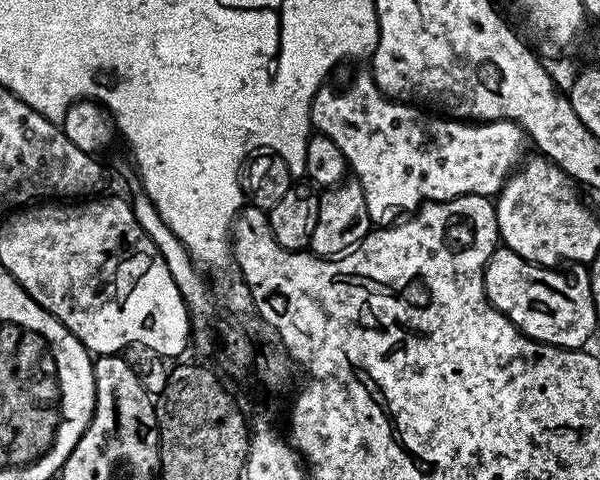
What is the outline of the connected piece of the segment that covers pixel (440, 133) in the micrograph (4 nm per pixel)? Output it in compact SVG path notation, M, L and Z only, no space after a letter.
M369 73L356 76L347 85L346 91L339 95L334 95L330 85L319 87L310 106L310 121L317 134L332 137L340 153L344 153L347 168L364 189L368 217L375 228L399 222L403 216L417 211L424 203L439 203L461 195L497 196L506 180L523 162L528 148L528 136L519 123L508 119L475 123L443 117L414 103L399 103L396 99L389 99Z

